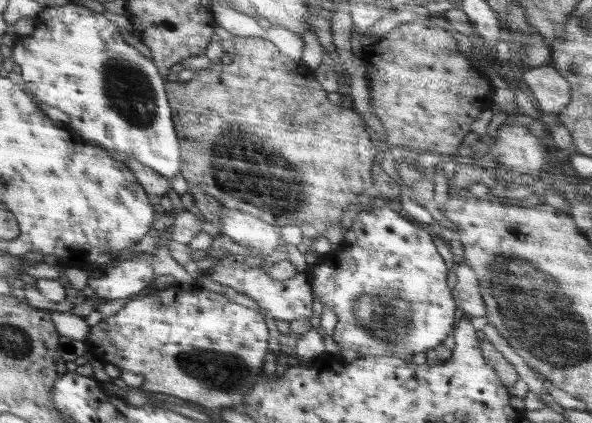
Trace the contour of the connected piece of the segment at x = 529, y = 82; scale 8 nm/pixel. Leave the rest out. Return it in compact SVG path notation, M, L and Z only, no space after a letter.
M549 63L538 64L520 80L531 89L543 113L557 115L570 102L569 83Z

